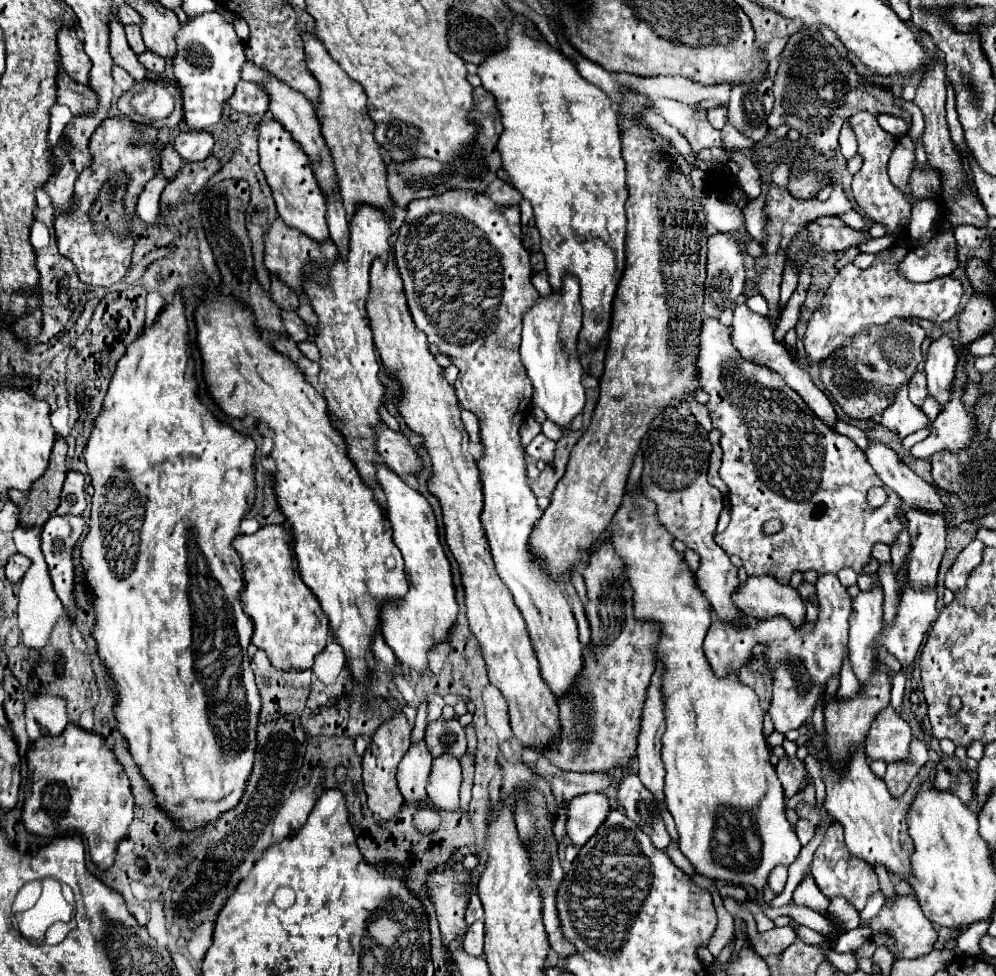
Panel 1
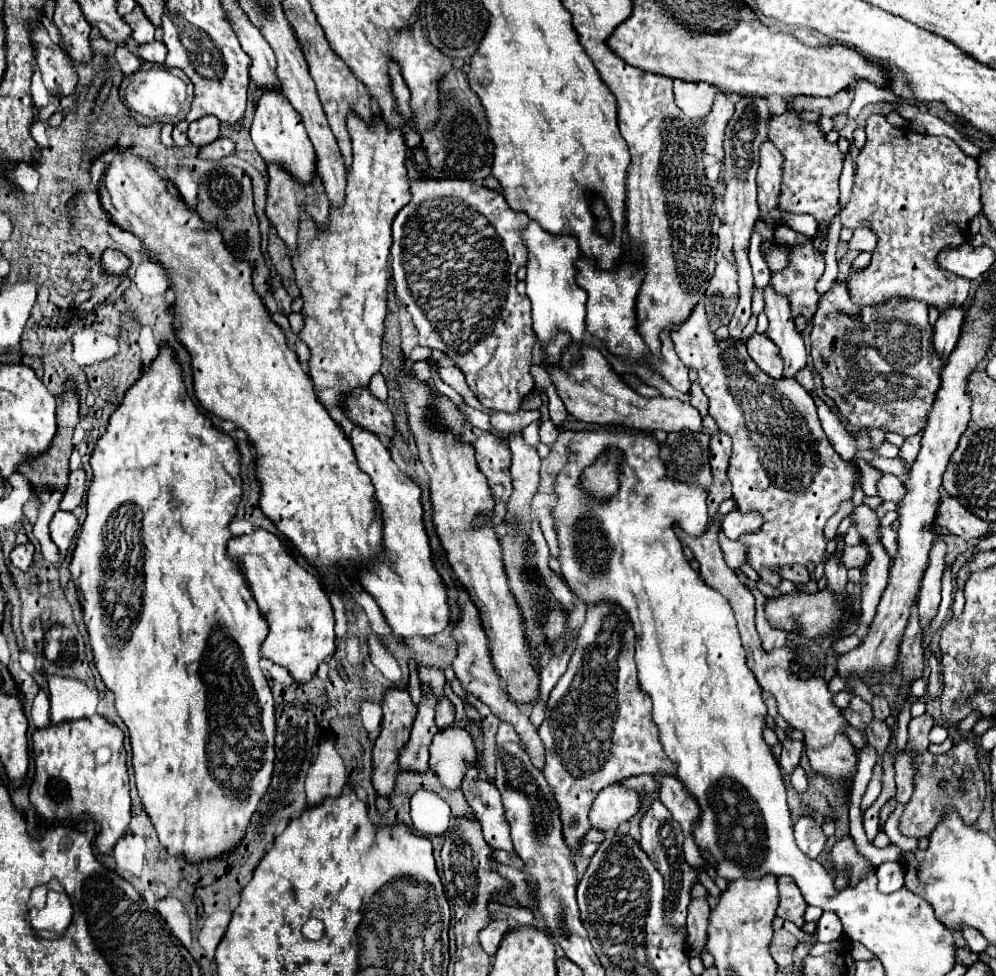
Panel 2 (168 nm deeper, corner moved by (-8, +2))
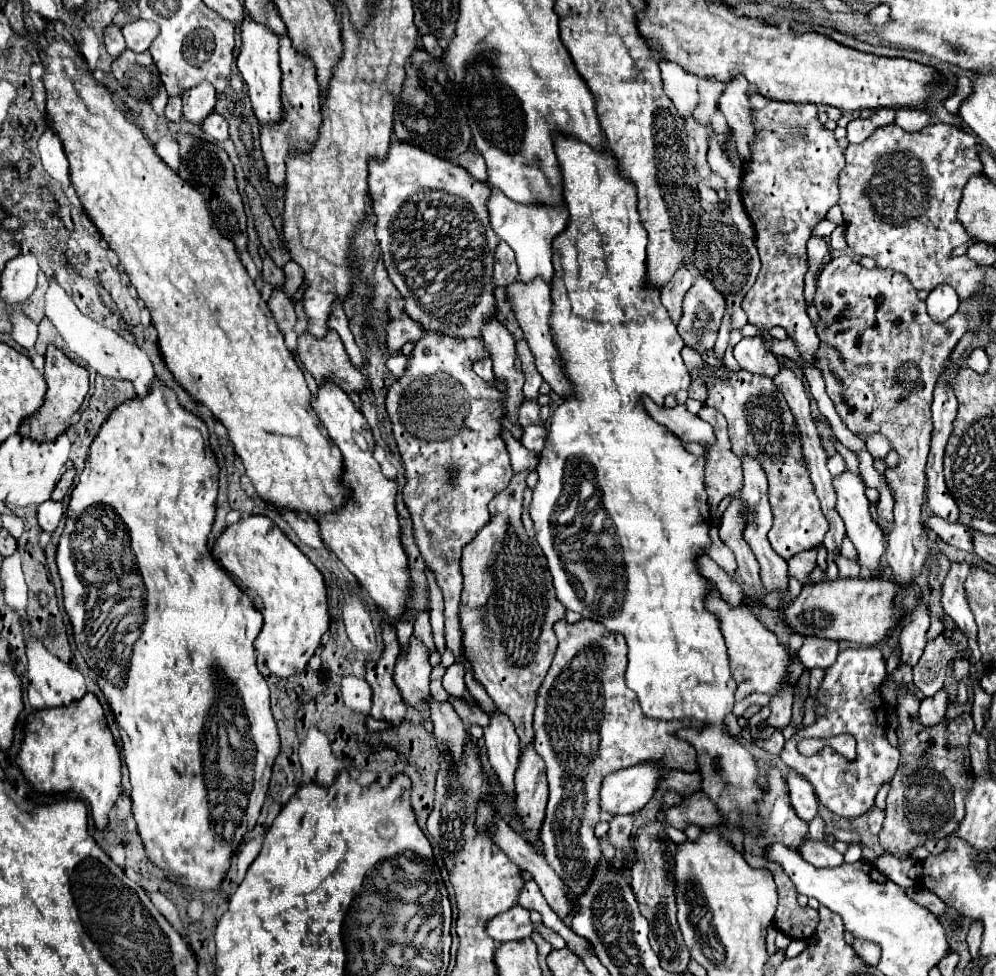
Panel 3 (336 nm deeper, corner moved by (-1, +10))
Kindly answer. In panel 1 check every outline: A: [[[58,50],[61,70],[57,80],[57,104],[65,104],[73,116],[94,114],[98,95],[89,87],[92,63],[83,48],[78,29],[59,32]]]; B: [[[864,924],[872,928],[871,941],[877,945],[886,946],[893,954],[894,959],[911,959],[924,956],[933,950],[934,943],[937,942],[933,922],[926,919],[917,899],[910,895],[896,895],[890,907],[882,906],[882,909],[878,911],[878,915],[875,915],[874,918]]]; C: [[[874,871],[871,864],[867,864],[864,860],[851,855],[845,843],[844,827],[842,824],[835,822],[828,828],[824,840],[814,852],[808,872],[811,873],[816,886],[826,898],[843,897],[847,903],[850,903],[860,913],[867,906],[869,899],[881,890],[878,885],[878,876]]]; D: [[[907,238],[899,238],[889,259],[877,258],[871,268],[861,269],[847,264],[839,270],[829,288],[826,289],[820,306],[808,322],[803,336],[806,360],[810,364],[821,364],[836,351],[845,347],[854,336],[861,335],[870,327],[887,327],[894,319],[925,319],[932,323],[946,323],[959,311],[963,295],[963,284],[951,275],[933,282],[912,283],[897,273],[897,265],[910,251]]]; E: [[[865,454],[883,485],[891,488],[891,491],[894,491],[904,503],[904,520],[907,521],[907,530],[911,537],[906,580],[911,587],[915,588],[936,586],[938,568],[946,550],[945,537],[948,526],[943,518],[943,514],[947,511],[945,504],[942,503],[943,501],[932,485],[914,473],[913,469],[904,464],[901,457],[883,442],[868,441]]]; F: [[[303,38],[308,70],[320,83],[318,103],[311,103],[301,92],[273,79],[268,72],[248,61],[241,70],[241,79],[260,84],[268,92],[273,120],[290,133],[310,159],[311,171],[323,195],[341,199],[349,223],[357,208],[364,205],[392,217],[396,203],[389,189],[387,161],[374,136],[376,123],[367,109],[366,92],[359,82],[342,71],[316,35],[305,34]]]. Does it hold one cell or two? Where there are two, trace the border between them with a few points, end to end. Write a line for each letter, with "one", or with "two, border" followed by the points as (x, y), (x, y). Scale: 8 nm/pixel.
A: two, border (62, 68), (74, 82), (88, 87)
B: one
C: one
D: one
E: two, border (904, 506), (918, 507), (926, 511), (937, 511), (942, 515)
F: two, border (315, 103), (315, 115), (319, 120), (321, 135), (330, 150), (336, 168), (339, 197)

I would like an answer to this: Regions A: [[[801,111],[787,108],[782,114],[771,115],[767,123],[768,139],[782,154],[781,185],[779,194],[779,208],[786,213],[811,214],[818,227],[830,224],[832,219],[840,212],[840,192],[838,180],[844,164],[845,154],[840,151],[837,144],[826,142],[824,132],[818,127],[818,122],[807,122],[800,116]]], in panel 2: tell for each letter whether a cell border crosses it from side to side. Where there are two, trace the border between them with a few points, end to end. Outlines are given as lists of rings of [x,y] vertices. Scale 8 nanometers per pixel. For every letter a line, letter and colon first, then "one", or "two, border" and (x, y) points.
A: one

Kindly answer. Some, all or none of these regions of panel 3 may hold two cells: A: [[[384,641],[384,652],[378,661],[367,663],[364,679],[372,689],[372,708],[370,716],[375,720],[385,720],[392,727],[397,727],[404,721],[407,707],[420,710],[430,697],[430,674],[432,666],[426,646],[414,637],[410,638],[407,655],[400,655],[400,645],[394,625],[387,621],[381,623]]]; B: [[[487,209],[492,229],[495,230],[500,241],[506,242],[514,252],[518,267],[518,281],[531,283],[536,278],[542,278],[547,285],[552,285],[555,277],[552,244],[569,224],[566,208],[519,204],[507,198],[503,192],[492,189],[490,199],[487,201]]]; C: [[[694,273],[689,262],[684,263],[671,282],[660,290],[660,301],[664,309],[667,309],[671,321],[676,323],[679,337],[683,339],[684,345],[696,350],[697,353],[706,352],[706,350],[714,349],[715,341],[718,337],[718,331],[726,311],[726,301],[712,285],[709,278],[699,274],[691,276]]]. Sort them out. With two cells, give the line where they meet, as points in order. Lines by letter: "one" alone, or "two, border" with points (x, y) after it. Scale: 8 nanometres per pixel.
A: two, border (400, 655), (394, 665), (393, 681), (404, 703), (408, 706)
B: one
C: two, border (695, 276), (682, 299), (682, 311), (677, 325)

